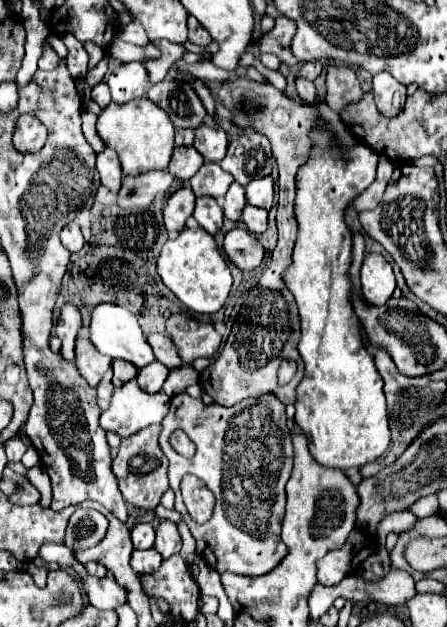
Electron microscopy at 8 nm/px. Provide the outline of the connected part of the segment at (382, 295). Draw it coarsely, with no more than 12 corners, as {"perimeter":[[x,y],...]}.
{"perimeter":[[368,253],[360,271],[362,295],[382,305],[396,289],[392,265]]}

